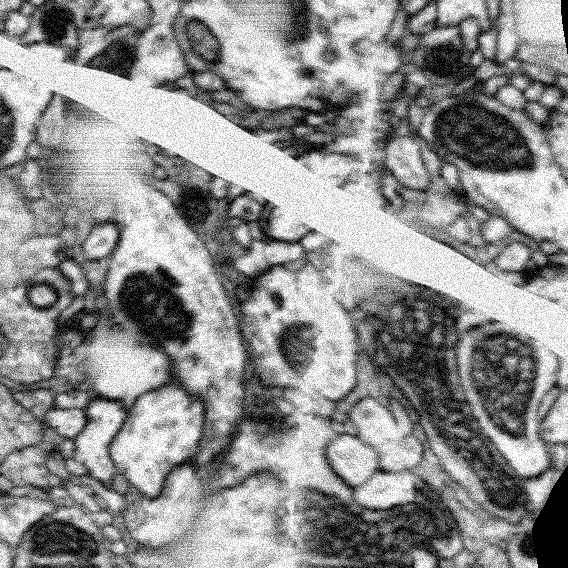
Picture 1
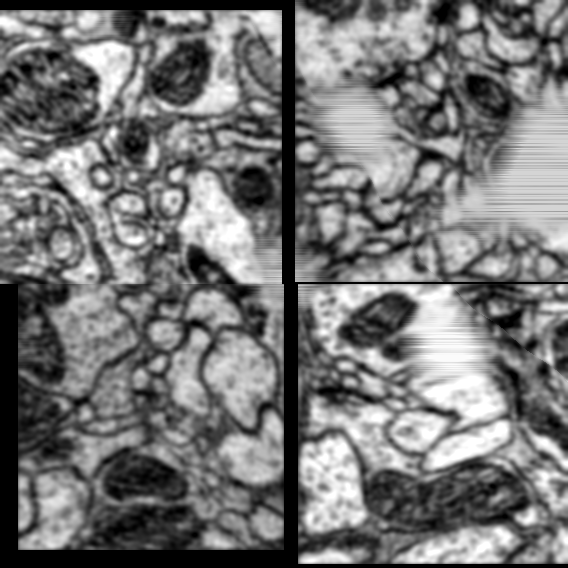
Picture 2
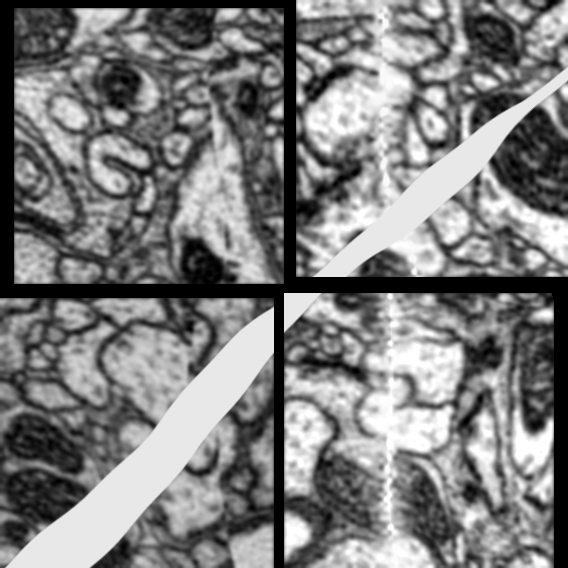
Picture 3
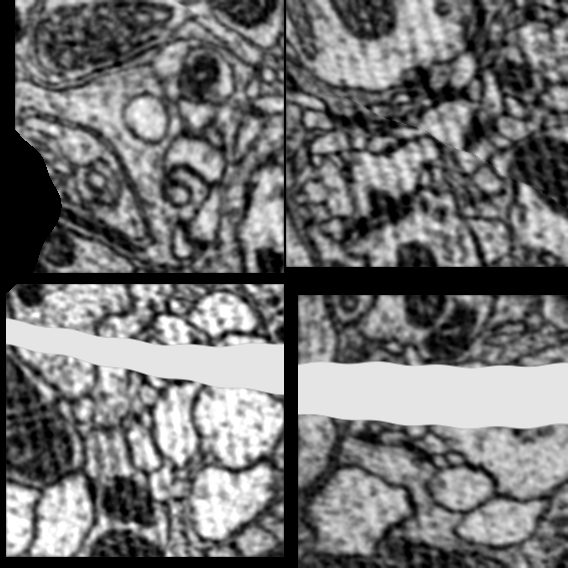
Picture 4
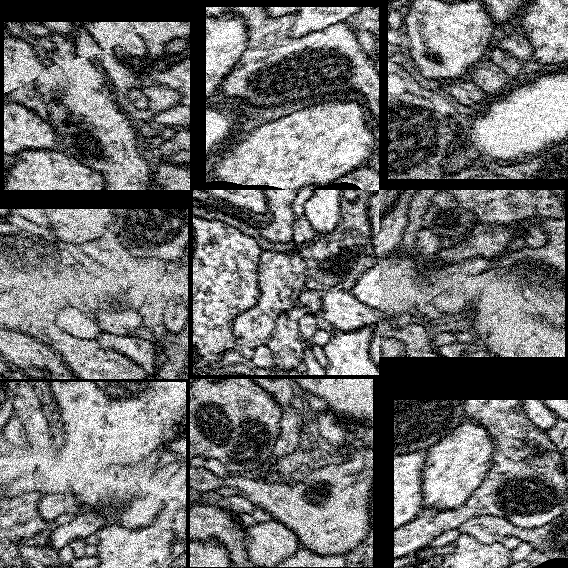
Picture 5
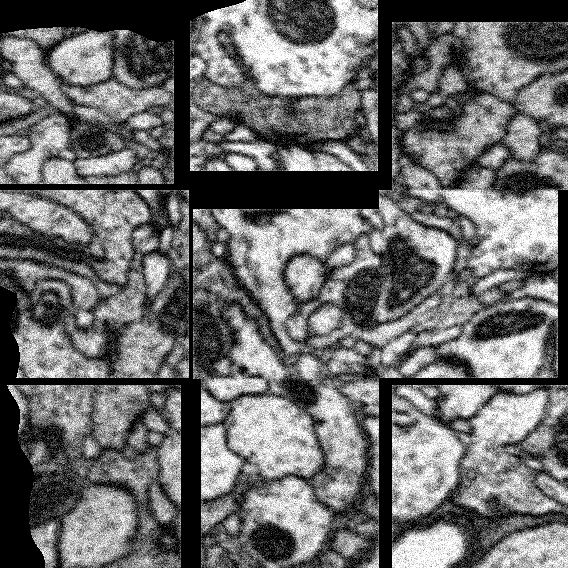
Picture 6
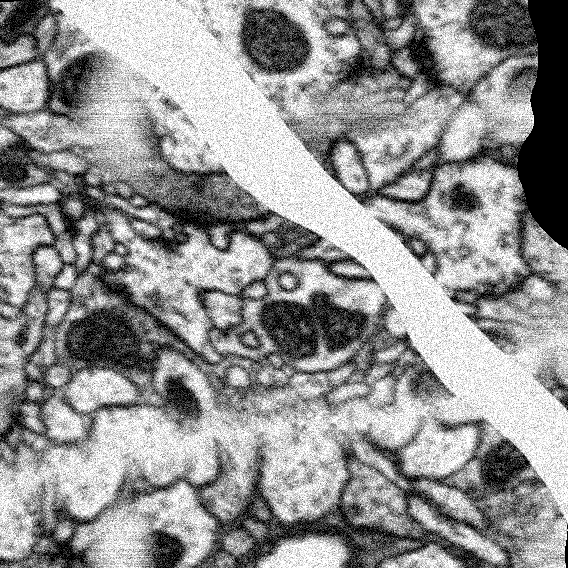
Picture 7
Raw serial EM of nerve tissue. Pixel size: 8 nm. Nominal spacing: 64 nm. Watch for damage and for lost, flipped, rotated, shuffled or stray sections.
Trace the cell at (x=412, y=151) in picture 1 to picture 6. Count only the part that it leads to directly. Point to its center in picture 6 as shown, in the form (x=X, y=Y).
(x=419, y=181)

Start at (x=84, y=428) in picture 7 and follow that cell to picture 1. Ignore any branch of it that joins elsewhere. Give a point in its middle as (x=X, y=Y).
(x=68, y=422)

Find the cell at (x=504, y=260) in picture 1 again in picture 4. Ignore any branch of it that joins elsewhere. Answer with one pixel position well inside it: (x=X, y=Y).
(x=525, y=461)

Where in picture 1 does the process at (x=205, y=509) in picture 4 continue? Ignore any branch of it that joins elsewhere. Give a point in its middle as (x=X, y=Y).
(x=181, y=498)

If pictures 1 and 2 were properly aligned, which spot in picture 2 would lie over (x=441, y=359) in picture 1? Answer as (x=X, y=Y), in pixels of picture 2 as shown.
(x=527, y=337)

